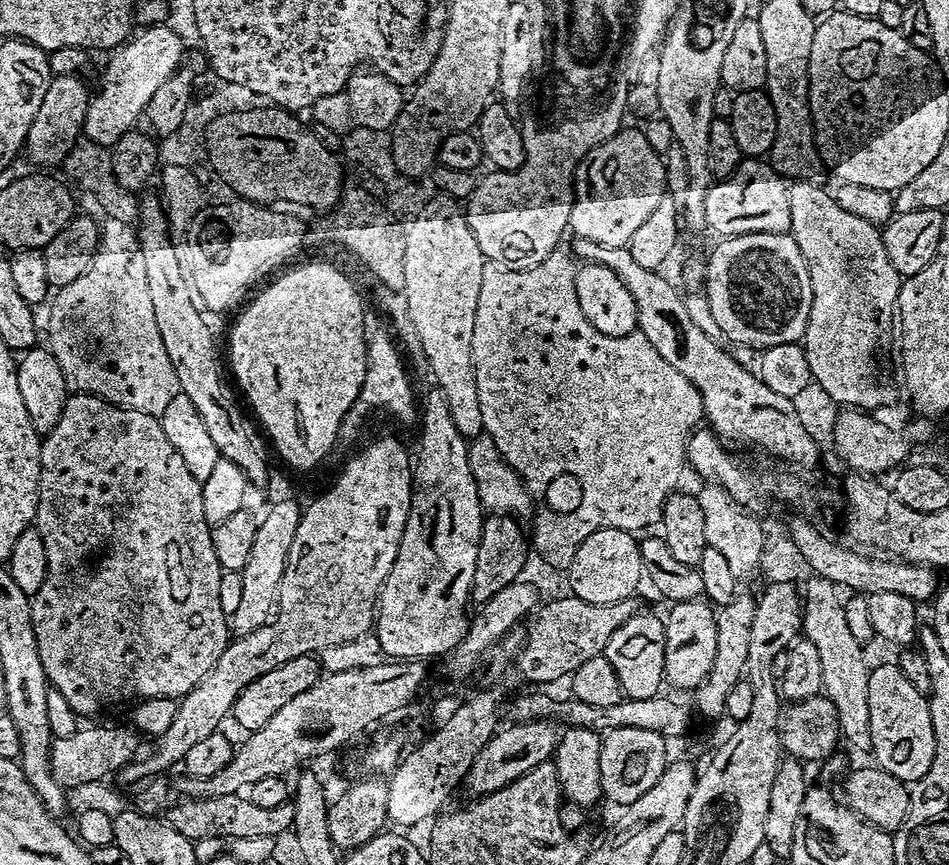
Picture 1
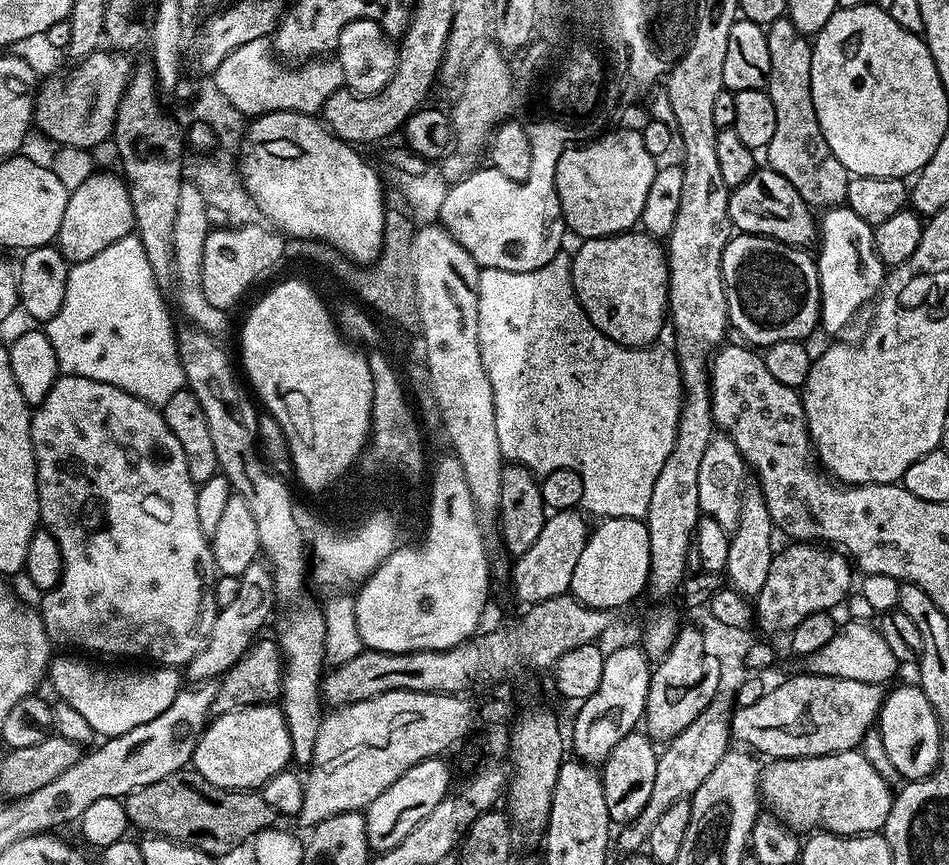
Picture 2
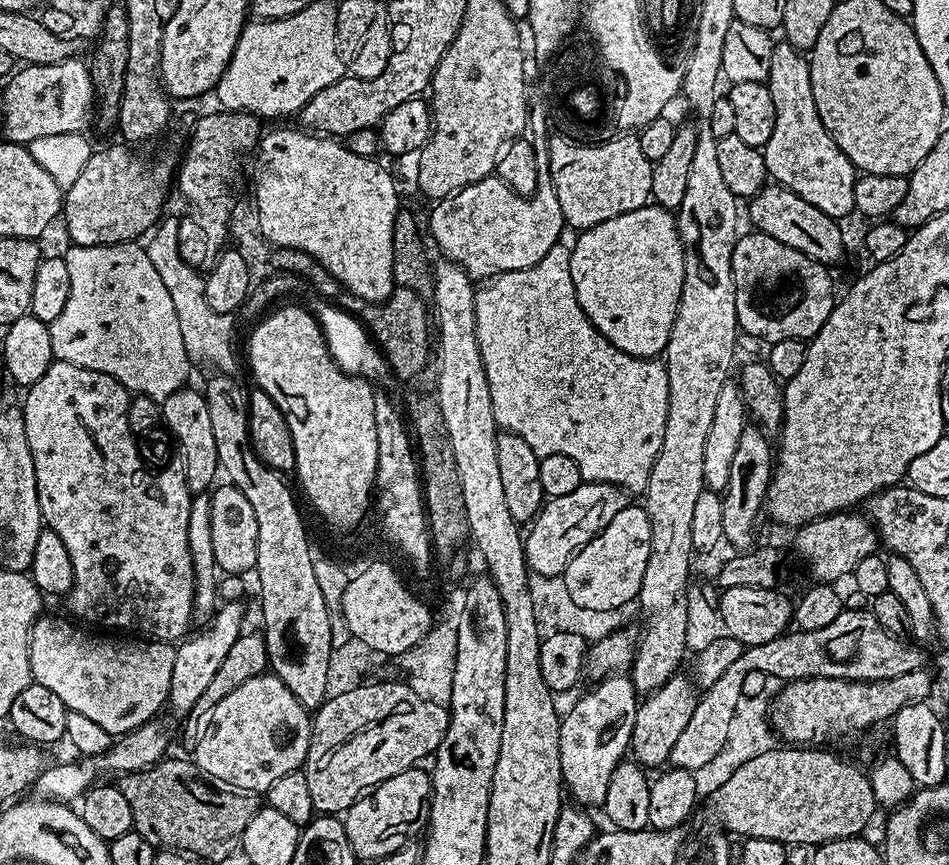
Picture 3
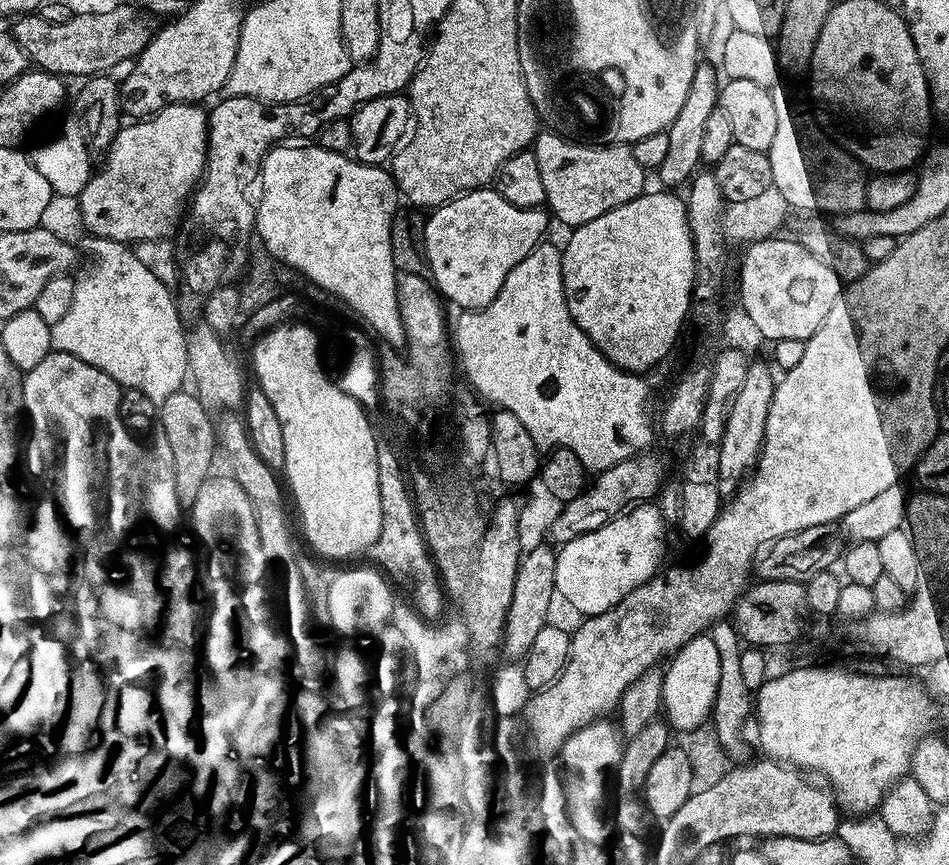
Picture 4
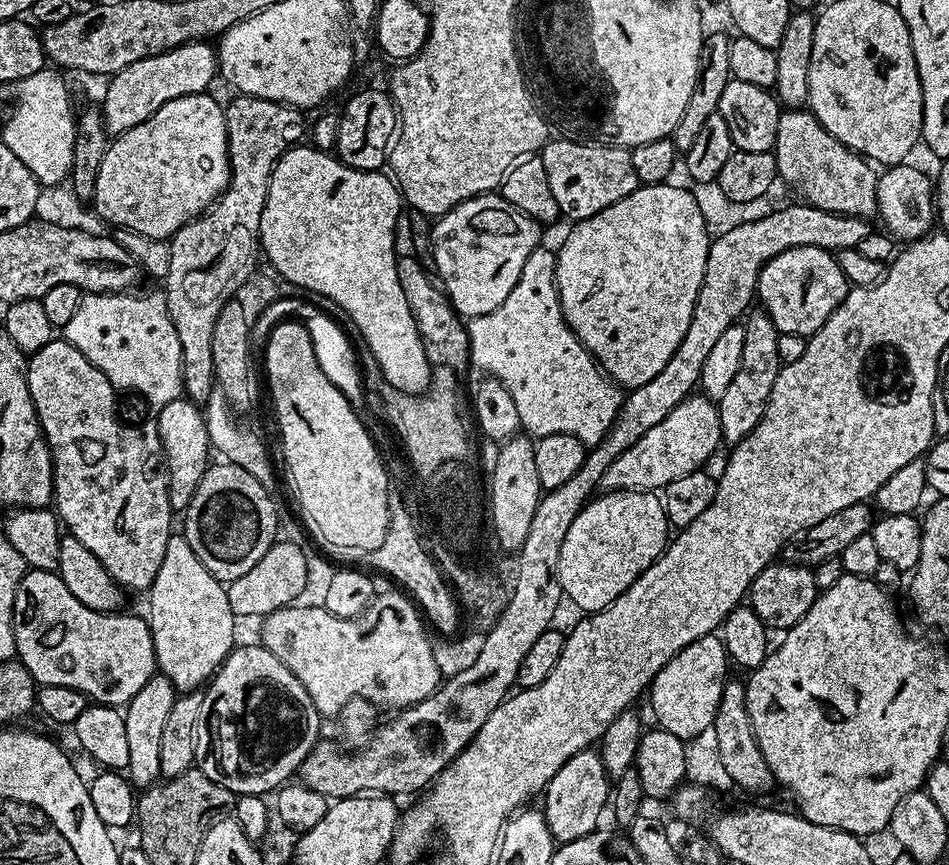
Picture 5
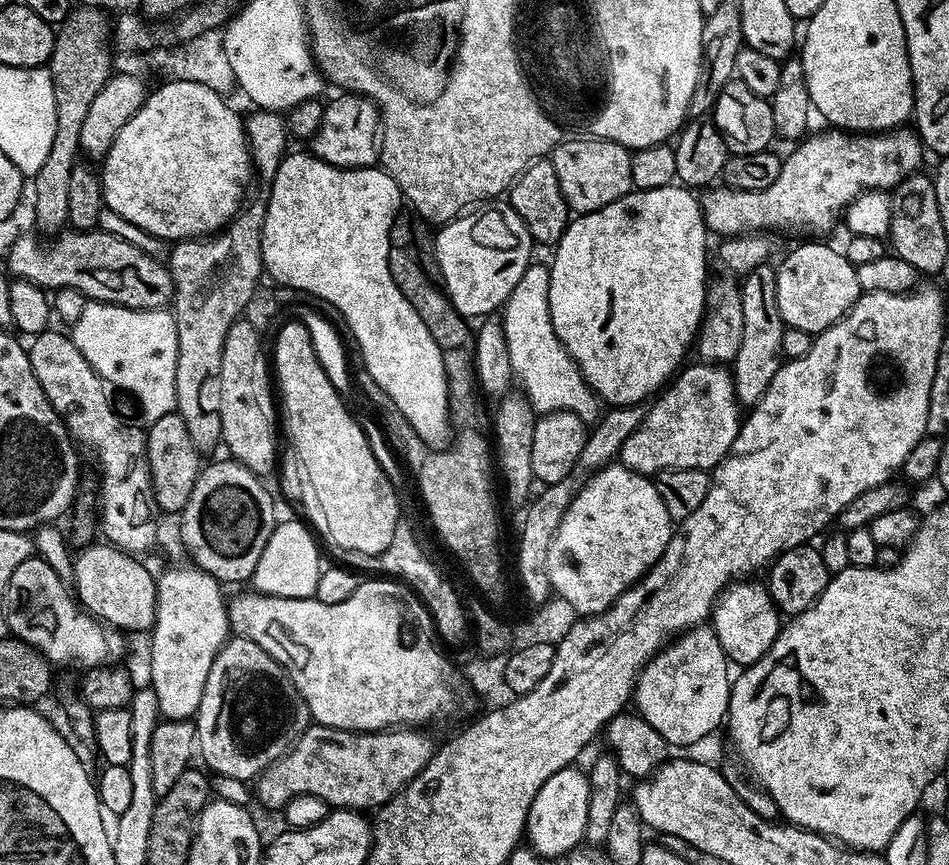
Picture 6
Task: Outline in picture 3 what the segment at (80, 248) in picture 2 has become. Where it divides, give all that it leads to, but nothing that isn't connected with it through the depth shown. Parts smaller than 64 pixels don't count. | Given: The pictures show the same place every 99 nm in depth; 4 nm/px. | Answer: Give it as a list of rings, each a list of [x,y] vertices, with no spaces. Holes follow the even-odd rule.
[[[123,147],[93,151],[74,186],[63,193],[62,224],[64,220],[72,244],[98,246],[136,242],[141,239],[140,235],[151,233],[161,219],[168,183],[174,180],[174,168],[164,160],[147,164],[132,153],[135,151],[131,147]]]

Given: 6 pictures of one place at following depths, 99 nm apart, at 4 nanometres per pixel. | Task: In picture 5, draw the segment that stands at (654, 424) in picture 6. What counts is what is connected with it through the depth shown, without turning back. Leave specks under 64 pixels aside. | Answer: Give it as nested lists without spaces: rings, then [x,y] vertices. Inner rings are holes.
[[[703,394],[688,396],[658,422],[658,426],[652,427],[649,432],[642,434],[630,450],[618,454],[614,462],[610,462],[610,470],[602,474],[600,488],[604,490],[619,490],[622,492],[656,492],[663,490],[674,478],[682,478],[686,474],[703,469],[704,463],[716,452],[716,447],[721,447],[722,437],[720,435],[720,409],[713,401]]]

